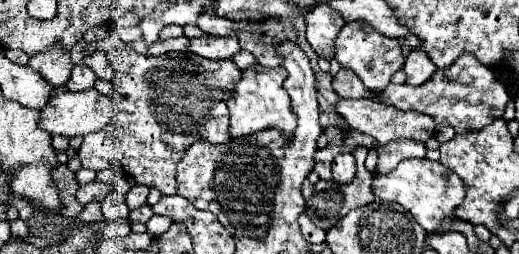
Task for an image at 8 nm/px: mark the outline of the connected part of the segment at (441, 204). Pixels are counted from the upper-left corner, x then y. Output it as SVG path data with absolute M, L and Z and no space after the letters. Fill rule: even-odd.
M425 158L403 160L393 172L375 174L371 188L379 200L401 204L429 234L437 232L445 218L455 218L455 208L465 198L465 186L459 180L459 176L449 172L449 168L445 168L443 164Z

